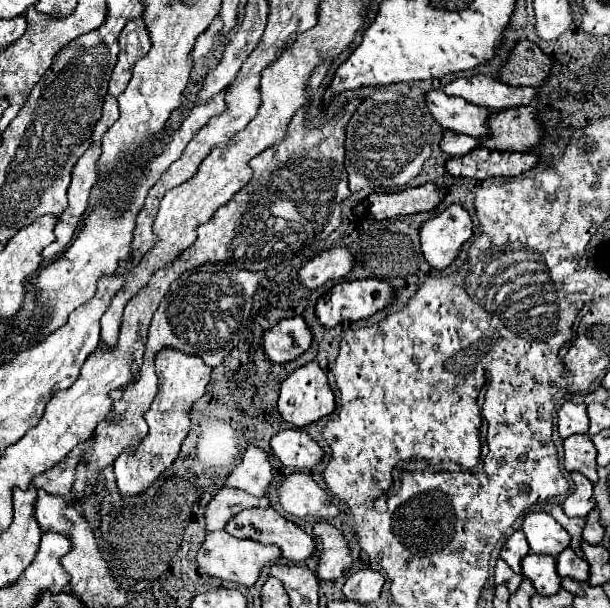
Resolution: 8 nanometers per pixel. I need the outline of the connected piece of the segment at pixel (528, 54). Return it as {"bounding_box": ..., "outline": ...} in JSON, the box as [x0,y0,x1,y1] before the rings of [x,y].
{"bounding_box":[500,39,552,87],"outline":[[[522,39],[512,49],[508,63],[500,69],[500,79],[514,87],[542,87],[550,75],[550,65],[552,59],[536,43]]]}

